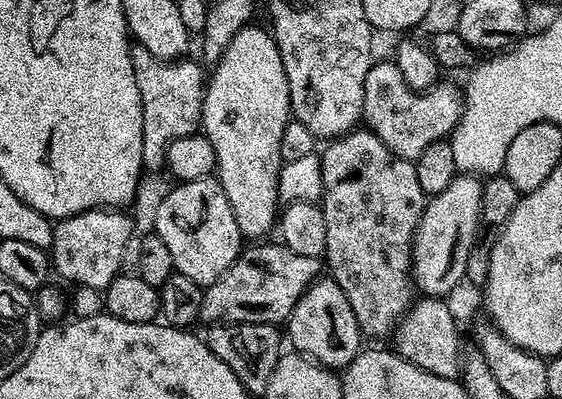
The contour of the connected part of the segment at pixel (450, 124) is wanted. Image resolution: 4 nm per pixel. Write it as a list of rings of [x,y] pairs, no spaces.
[[[373,61],[370,72],[366,72],[366,88],[364,89],[363,125],[376,133],[378,140],[390,148],[400,158],[414,160],[430,148],[430,144],[447,139],[464,111],[464,96],[461,87],[451,86],[447,80],[441,80],[431,90],[412,90],[406,80],[402,80],[402,72],[398,72],[395,61]]]

